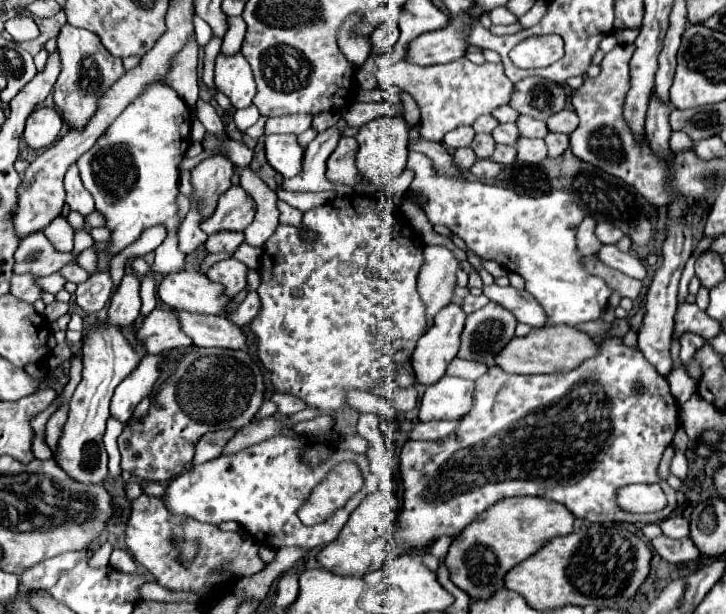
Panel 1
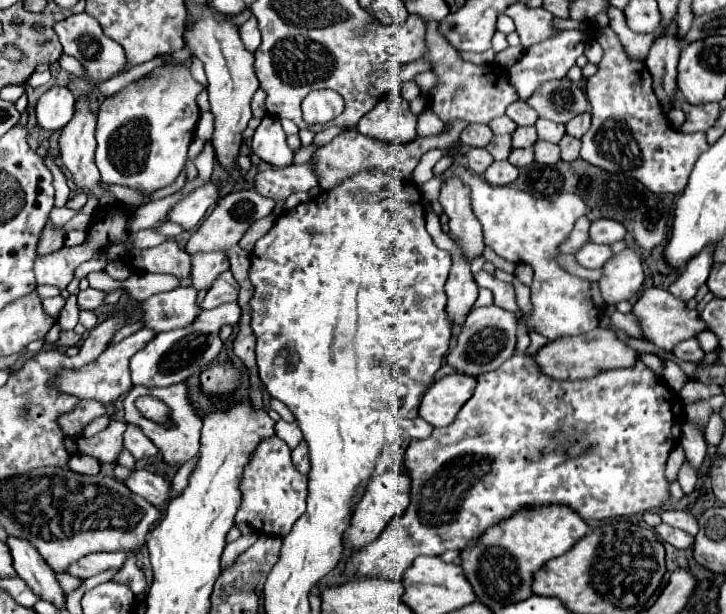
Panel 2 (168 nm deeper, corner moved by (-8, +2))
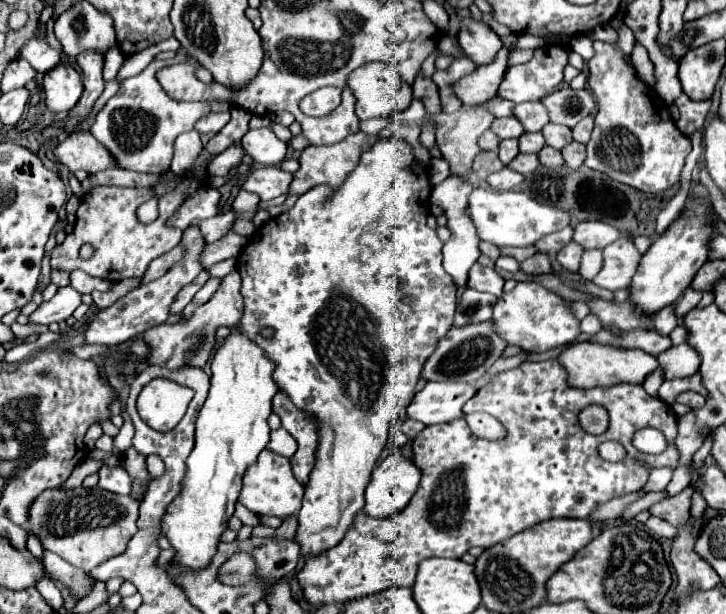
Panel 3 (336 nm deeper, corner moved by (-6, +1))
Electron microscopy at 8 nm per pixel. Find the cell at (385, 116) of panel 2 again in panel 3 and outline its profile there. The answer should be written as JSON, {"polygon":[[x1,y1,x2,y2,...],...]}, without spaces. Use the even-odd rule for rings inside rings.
{"polygon":[[368,63,348,77,348,87,356,97,356,115,360,119,388,117,394,109,406,109,412,101,412,87,388,63]]}

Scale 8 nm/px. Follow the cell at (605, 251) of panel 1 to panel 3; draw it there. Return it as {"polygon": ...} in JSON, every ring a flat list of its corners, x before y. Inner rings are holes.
{"polygon":[[568,243,564,245,558,255,556,255,556,261,570,273,576,273,578,267,580,267,580,257,582,257,582,247,578,247,576,243]]}

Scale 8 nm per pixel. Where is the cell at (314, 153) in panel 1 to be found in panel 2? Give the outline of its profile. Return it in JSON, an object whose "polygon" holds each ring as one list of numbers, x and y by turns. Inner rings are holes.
{"polygon":[[308,160,306,164,292,164,288,168,272,168,272,170,264,170,256,176,256,190,268,198,276,200,276,208,278,202,284,202,292,192,310,192,312,188,318,186,318,174,314,170,314,160]]}

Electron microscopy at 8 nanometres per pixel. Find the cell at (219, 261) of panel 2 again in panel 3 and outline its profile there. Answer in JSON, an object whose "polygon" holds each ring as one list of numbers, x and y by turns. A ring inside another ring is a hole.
{"polygon":[[202,271,190,285,186,285,186,287,182,287,182,291,178,293,178,299,174,301,174,307,170,307,170,313,172,315,176,315,176,313,180,313,188,303,190,303,190,299,198,293,198,289,204,285,208,281,208,273,206,271]]}

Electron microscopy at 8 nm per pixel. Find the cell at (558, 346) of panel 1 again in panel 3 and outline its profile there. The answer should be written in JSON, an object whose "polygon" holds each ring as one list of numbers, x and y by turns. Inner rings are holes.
{"polygon":[[576,341,568,345,558,355,560,365,568,371,570,387,578,389,592,389,592,387,612,387,618,383,638,383,642,385,644,379,658,367,654,355,642,349,618,349,610,345,596,345,588,341]]}

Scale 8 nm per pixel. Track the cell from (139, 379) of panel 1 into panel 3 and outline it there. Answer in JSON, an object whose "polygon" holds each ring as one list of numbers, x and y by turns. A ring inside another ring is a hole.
{"polygon":[[234,269,230,275,222,277,222,283,218,291,212,295,212,299,204,305,200,305,192,319,186,323,176,323,176,325,160,325,152,327,150,331,144,333,144,341,152,347,148,355,148,363,156,365,168,365,168,369,178,369,182,365,194,365,194,367,204,367,206,361,212,355,214,343,216,343,216,327,226,325,234,327,242,319,242,295,240,295,240,273]]}

